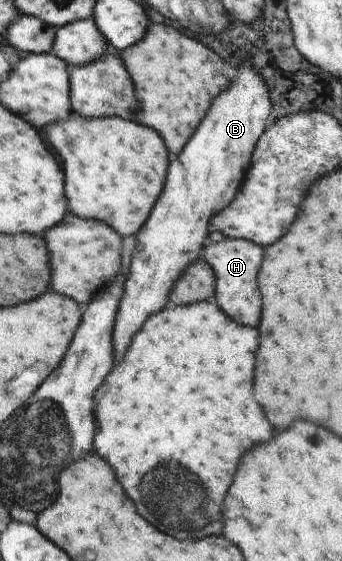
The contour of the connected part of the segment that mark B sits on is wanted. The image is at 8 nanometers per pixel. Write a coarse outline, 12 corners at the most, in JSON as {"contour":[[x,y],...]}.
{"contour":[[248,65],[135,237],[115,363],[236,196],[274,108]]}

